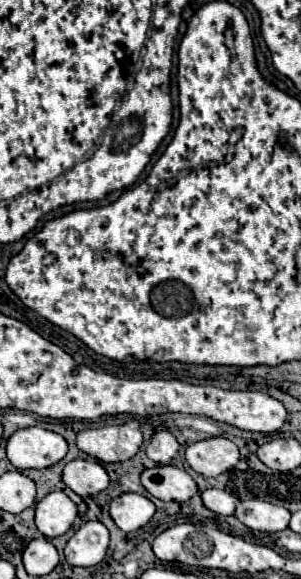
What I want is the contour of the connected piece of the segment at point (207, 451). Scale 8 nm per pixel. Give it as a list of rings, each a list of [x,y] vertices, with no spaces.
[[[211,437],[187,447],[185,459],[193,471],[205,477],[217,477],[233,469],[239,461],[239,449],[225,437]]]

